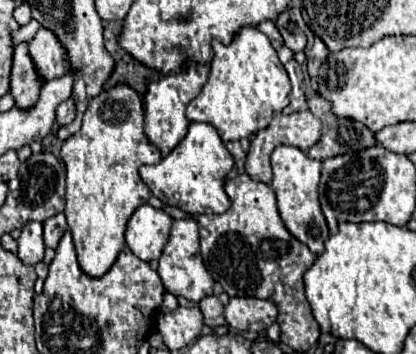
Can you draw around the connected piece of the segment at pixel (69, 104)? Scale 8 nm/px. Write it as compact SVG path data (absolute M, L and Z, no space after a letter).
M69 98L69 100L61 102L61 106L57 108L57 124L59 126L71 124L73 118L75 118L75 102Z

